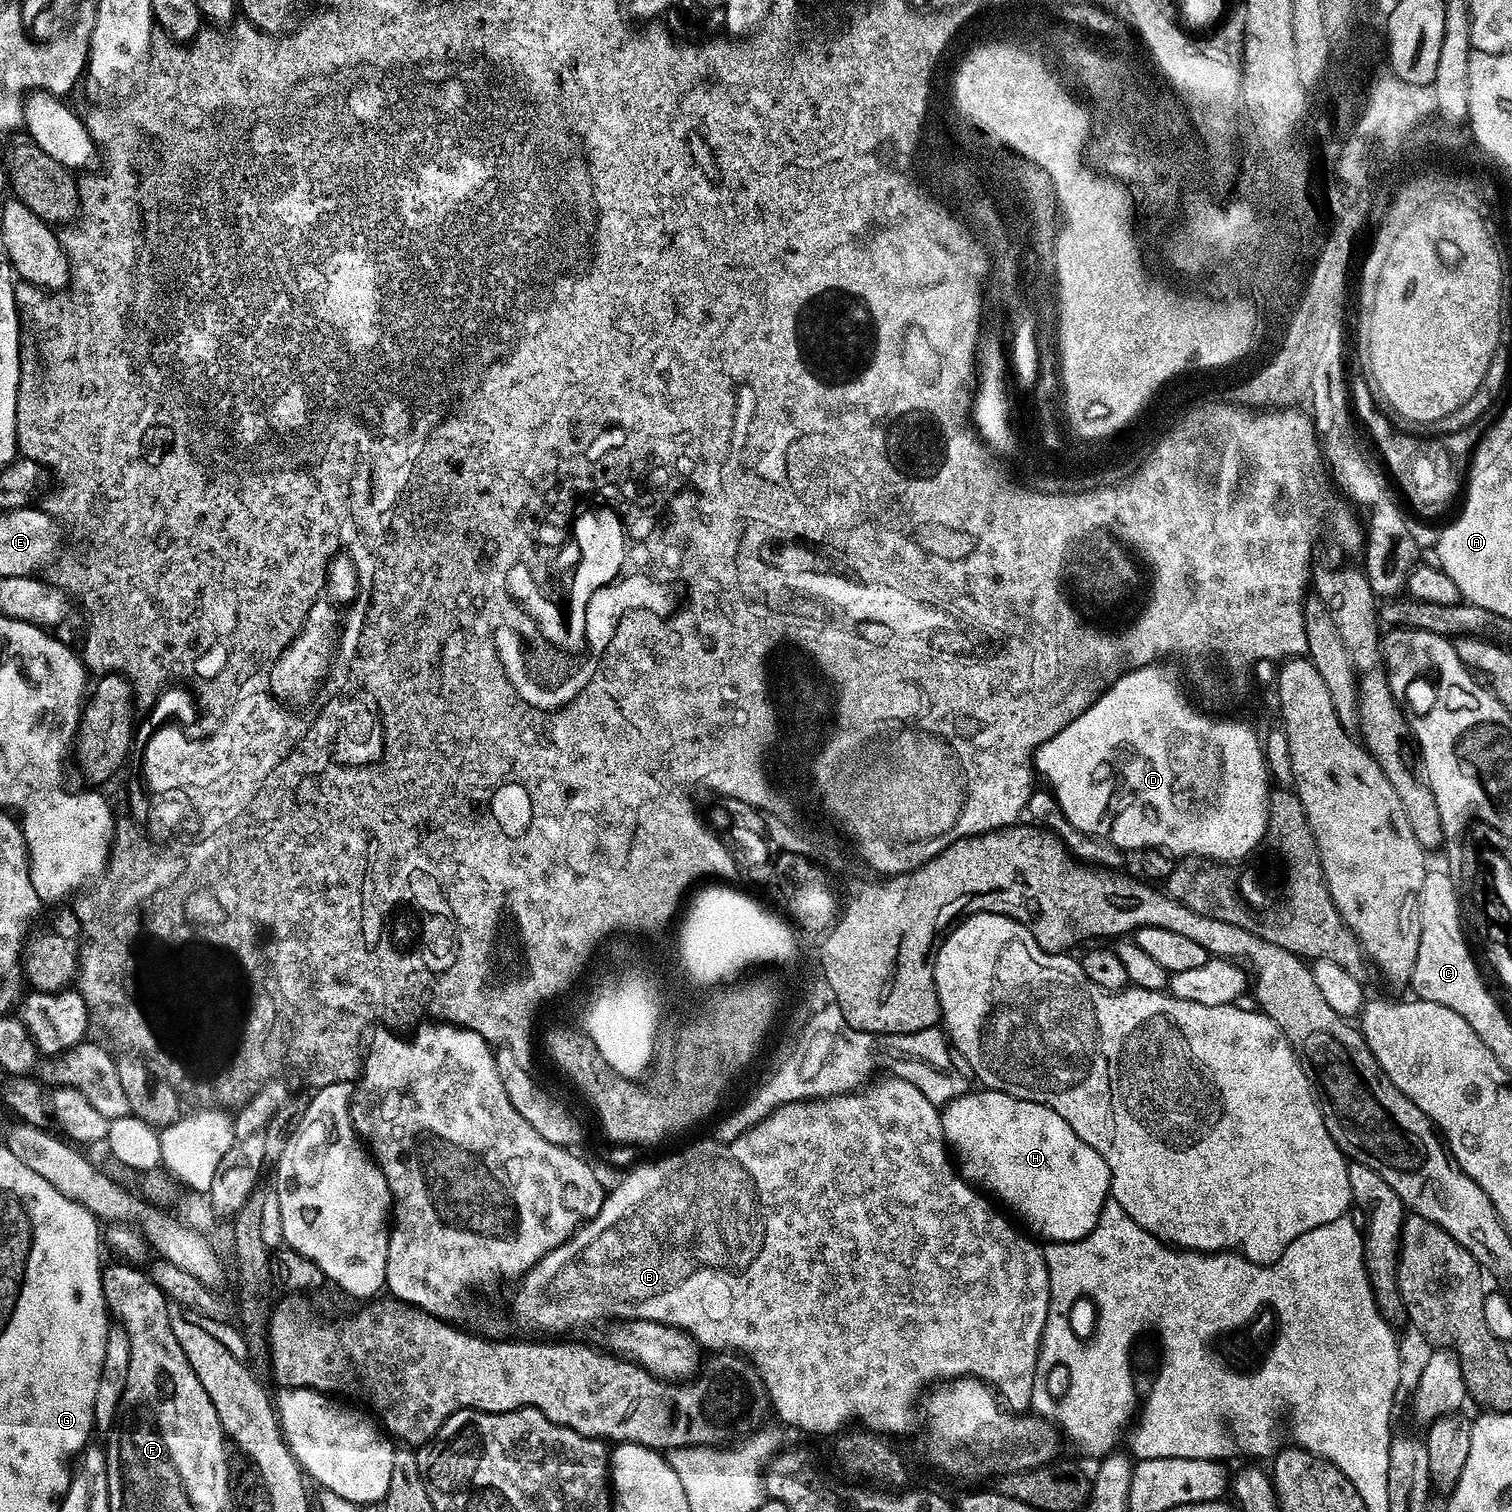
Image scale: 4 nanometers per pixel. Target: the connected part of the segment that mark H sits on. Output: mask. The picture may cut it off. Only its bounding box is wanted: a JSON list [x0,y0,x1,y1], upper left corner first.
[942,1091,1110,1244]

